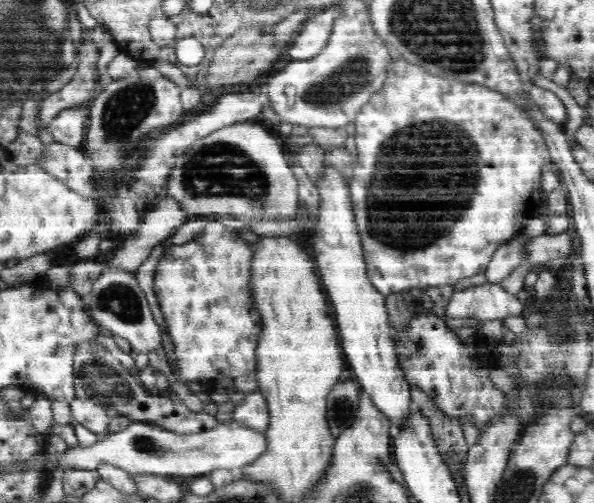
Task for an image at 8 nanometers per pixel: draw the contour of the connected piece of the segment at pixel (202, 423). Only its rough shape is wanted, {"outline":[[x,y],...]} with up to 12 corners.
{"outline":[[96,340],[74,355],[79,399],[192,434],[215,416],[151,394]]}

